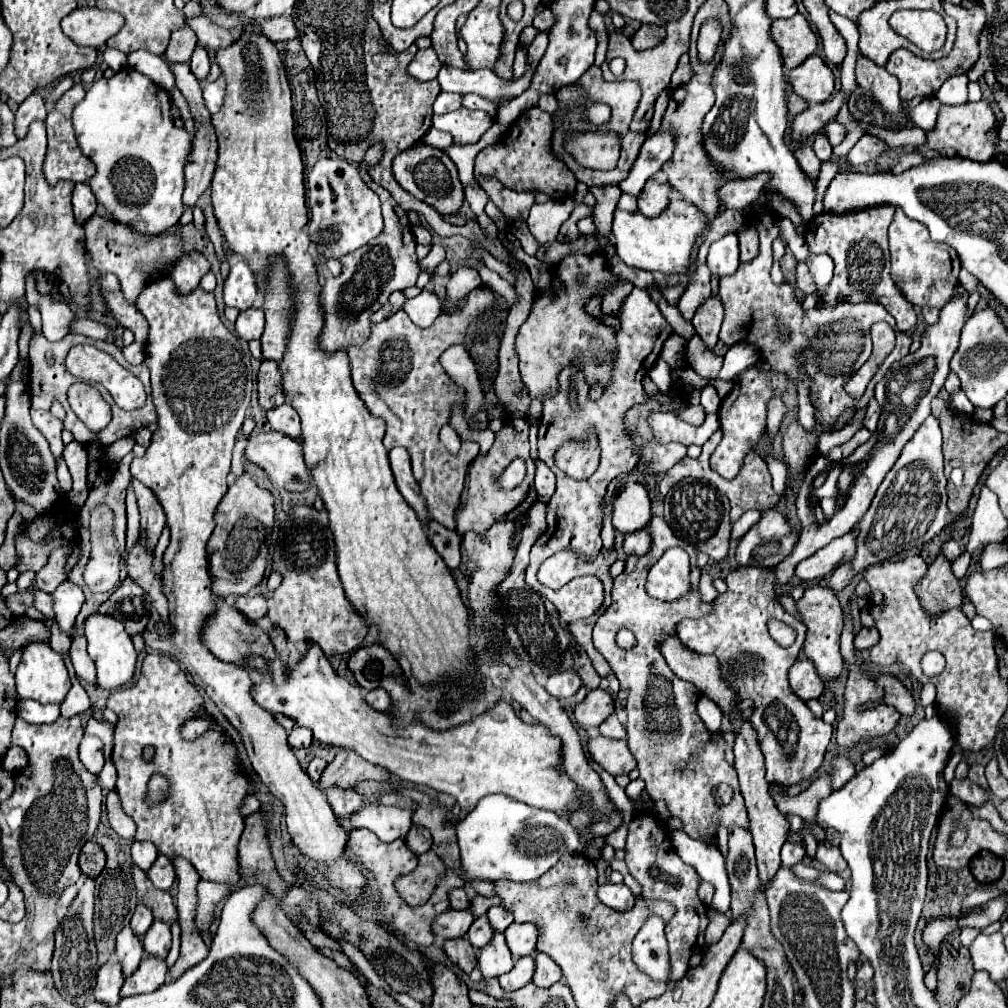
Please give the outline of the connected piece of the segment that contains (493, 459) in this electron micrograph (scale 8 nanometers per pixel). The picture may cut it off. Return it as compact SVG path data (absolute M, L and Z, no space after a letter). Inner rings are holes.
M510 418L510 422L504 422L504 426L496 432L496 440L494 446L488 450L488 454L478 454L470 466L468 466L468 488L464 492L464 502L456 508L456 532L462 536L466 532L484 532L488 530L492 524L504 520L510 512L514 512L516 508L520 508L526 502L526 508L532 506L536 502L536 492L534 492L534 460L530 458L530 446L528 446L528 420L516 420ZM516 456L524 458L528 464L528 476L524 478L524 482L520 486L516 486L510 492L498 490L494 486L494 478L508 466L508 462L512 462Z

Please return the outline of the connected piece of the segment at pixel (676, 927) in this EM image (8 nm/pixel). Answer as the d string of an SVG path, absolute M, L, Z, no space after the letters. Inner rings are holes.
M636 814L634 820L628 826L628 842L626 842L626 864L630 874L638 880L642 886L644 898L652 900L666 900L674 904L676 912L666 924L666 940L670 950L670 962L672 962L672 982L678 982L684 972L688 970L690 956L694 948L704 948L704 930L706 930L706 906L696 894L698 888L698 874L692 866L684 864L678 854L670 846L670 832L666 824L660 824L652 814Z

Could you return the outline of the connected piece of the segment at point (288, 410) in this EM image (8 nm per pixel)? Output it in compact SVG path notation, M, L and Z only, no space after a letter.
M284 402L282 406L276 406L276 410L266 412L266 416L268 416L268 424L272 430L284 432L290 438L300 438L300 418L292 404Z

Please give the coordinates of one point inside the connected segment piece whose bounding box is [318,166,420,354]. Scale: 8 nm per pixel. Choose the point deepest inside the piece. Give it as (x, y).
(369, 275)

